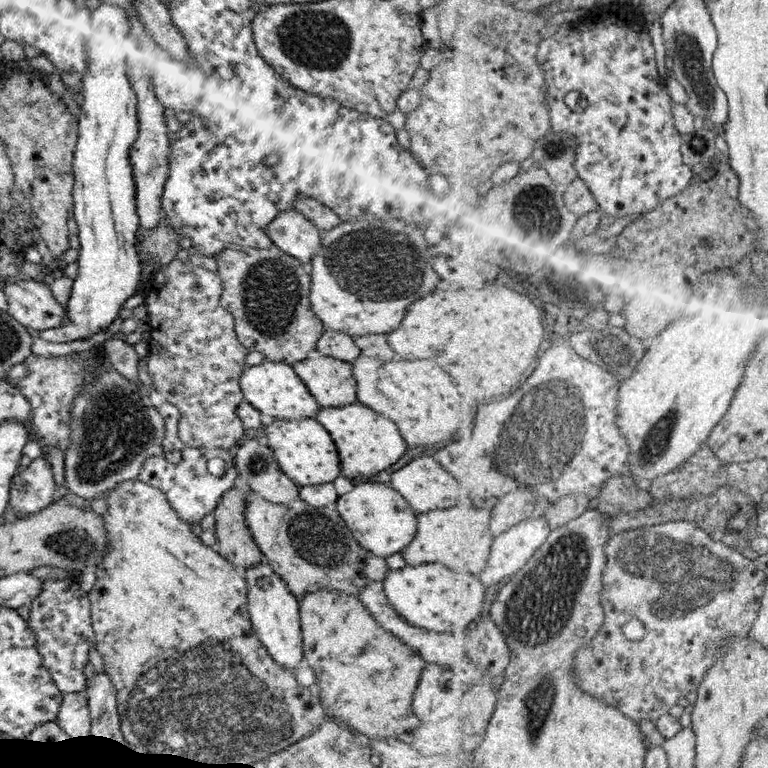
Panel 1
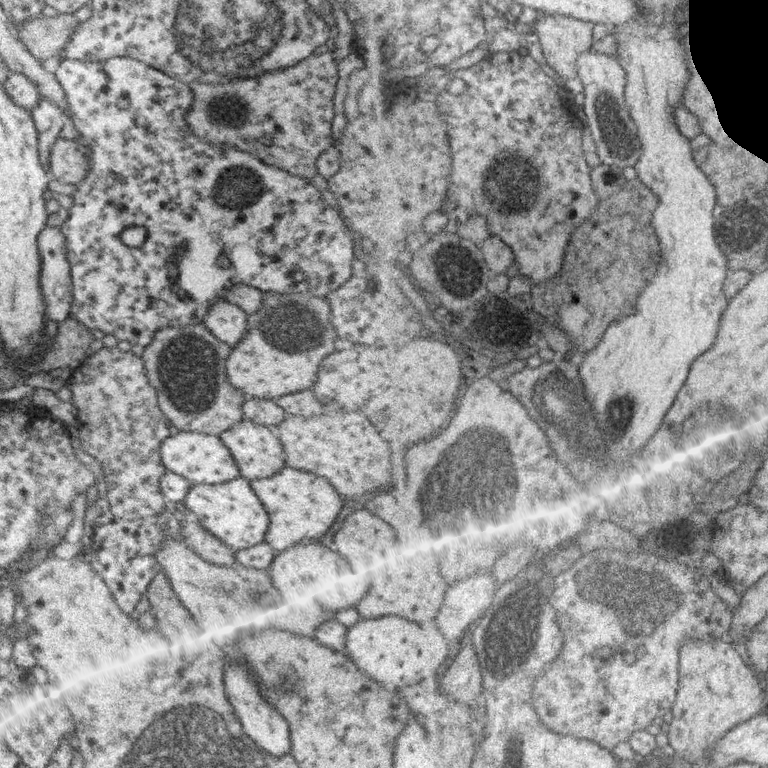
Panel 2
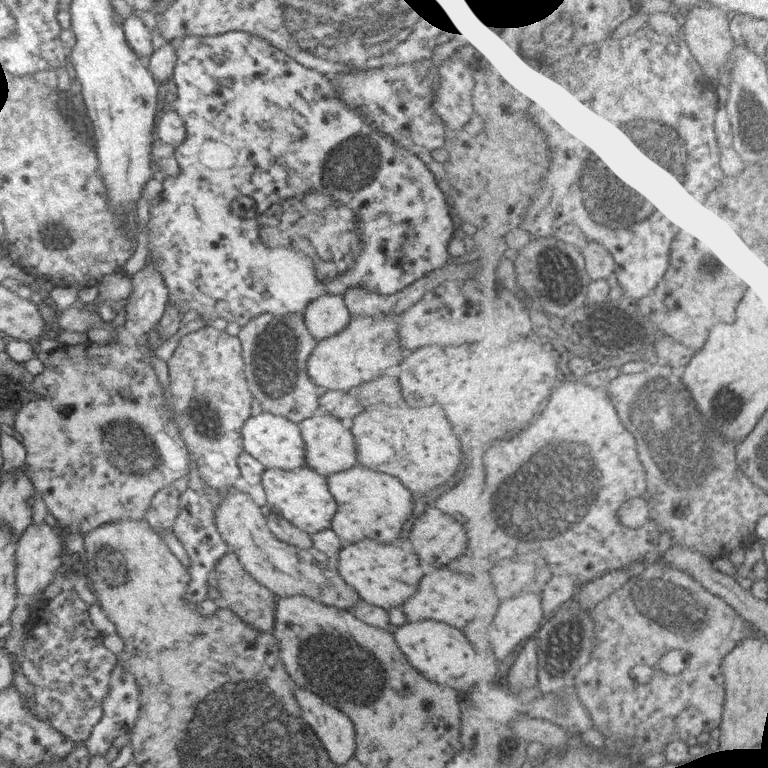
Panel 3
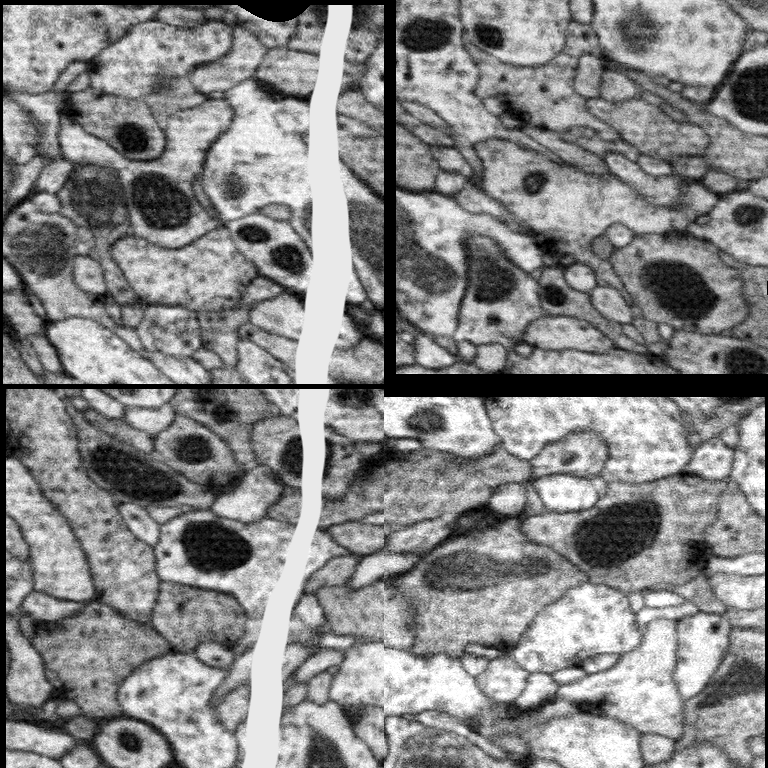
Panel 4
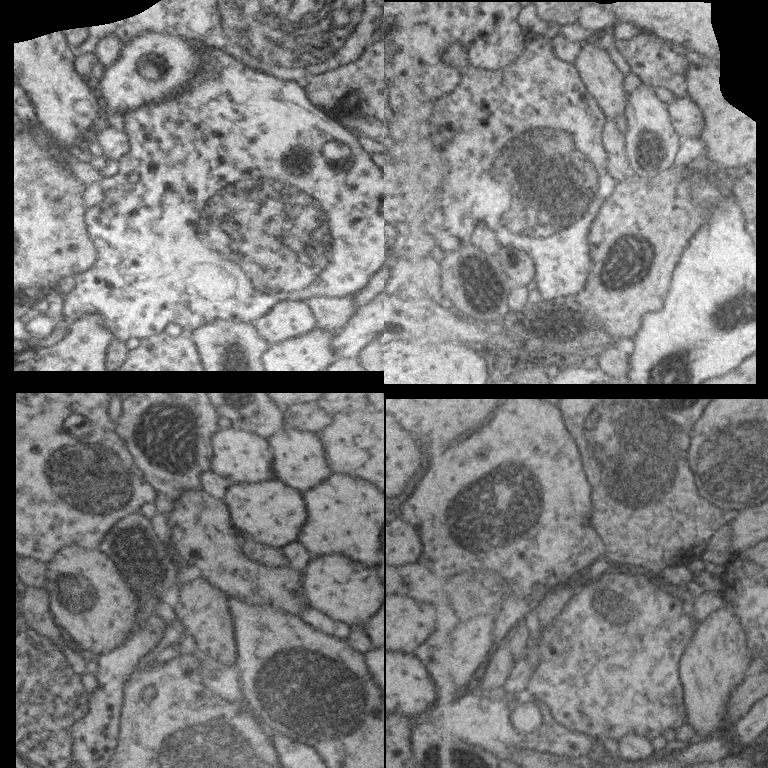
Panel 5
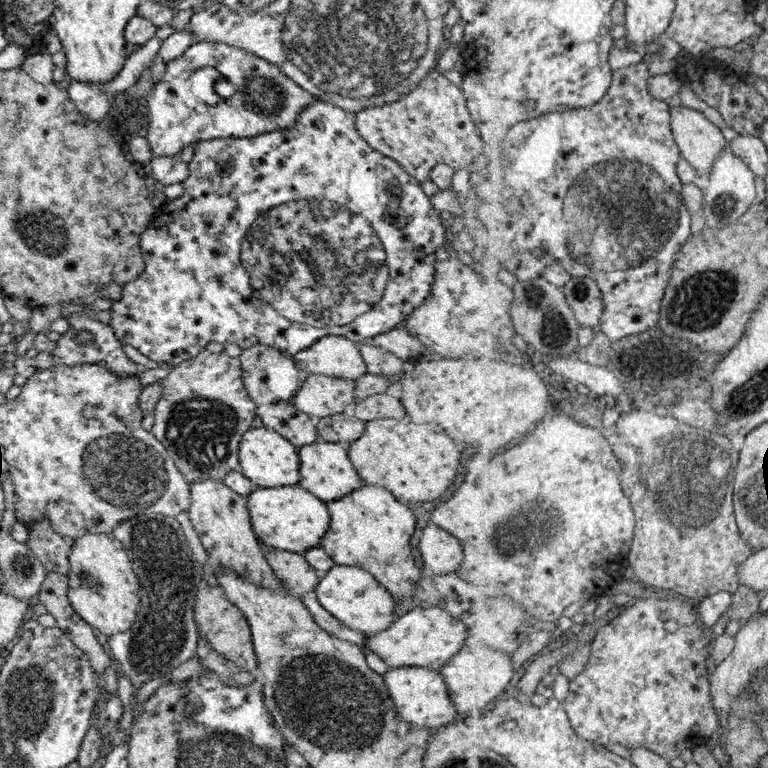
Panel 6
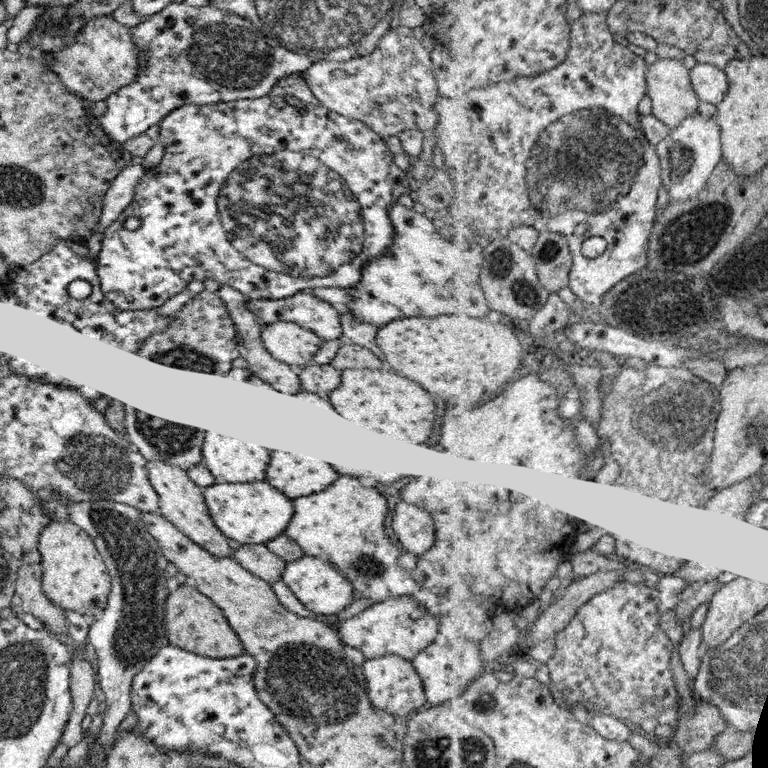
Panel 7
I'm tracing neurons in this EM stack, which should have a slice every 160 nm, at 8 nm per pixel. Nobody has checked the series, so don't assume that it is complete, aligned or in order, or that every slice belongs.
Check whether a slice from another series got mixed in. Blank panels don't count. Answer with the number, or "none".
4

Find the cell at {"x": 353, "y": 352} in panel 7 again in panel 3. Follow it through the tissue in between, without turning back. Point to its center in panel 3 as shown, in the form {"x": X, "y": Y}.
{"x": 385, "y": 390}

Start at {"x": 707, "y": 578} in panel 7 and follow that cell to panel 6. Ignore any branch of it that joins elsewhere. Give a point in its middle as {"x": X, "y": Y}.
{"x": 767, "y": 569}

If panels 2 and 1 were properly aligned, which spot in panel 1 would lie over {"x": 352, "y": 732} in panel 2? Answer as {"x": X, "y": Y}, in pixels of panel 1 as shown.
{"x": 376, "y": 680}

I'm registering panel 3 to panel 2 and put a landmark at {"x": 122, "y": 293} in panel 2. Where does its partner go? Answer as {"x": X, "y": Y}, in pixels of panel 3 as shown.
{"x": 227, "y": 263}

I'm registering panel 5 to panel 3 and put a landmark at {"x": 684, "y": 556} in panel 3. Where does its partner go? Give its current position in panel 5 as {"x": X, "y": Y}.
{"x": 638, "y": 565}

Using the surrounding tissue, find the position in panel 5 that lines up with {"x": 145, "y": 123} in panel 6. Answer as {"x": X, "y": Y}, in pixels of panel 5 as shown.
{"x": 87, "y": 105}

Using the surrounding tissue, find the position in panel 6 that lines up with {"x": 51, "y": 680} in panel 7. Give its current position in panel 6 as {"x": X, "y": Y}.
{"x": 71, "y": 687}

